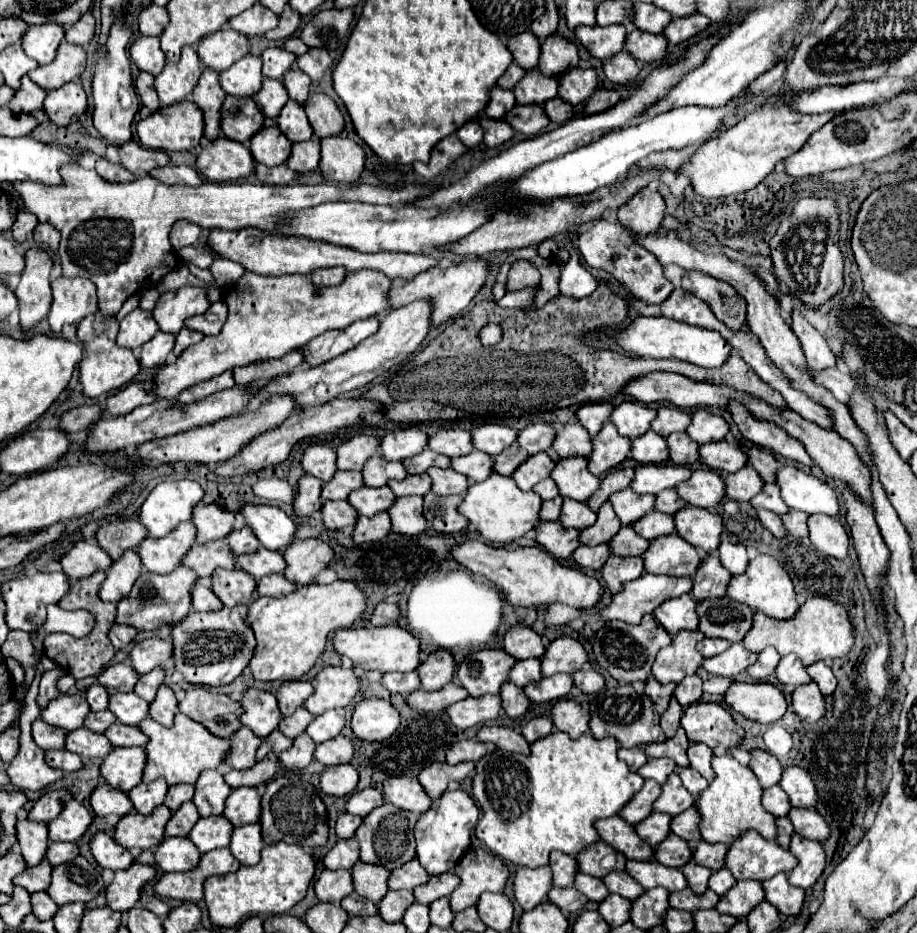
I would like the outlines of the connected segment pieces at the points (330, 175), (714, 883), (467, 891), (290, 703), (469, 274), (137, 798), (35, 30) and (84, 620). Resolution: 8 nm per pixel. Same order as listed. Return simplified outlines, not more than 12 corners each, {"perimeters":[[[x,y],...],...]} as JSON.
{"perimeters":[[[345,136],[321,140],[325,180],[359,180],[365,152]],[[727,868],[713,872],[709,888],[723,896],[735,878]],[[485,848],[455,866],[461,884],[453,912],[475,906],[483,892],[501,892],[505,862]],[[289,682],[277,690],[283,716],[291,716],[313,694],[309,682]],[[467,258],[391,286],[389,308],[431,302],[431,326],[469,306],[487,262]],[[167,782],[139,784],[129,792],[137,812],[151,814],[163,804]],[[59,24],[29,26],[21,46],[39,64],[57,56]],[[49,606],[45,624],[31,634],[41,652],[47,634],[67,632],[83,638],[95,618],[87,610],[69,612]]]}

